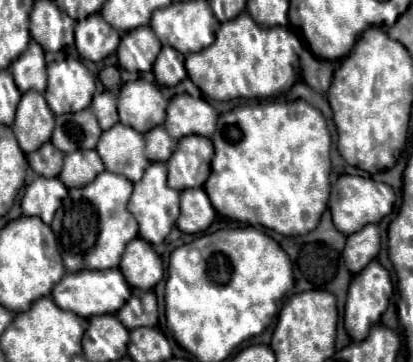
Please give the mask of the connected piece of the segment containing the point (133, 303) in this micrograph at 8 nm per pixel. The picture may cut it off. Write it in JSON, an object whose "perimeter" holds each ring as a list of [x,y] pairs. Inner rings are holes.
{"perimeter":[[[137,288],[132,289],[131,298],[124,304],[123,308],[117,312],[117,318],[123,322],[125,328],[152,327],[158,324],[158,305],[155,300],[141,300],[135,294]],[[145,308],[155,308],[153,312],[145,312]]]}

